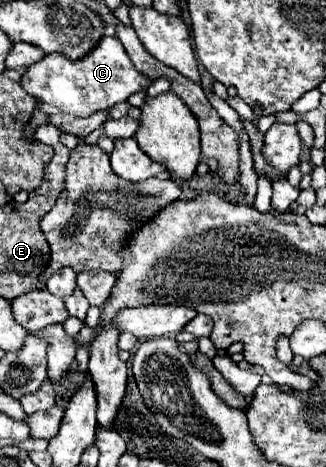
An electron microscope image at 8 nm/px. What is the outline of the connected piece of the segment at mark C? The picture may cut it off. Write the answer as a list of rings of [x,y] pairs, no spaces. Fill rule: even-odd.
[[[103,36],[101,44],[97,44],[93,52],[85,54],[79,60],[69,60],[63,52],[51,52],[43,56],[39,62],[29,66],[27,74],[21,80],[21,86],[31,96],[57,106],[61,112],[87,118],[93,112],[109,110],[115,104],[125,102],[135,92],[143,92],[151,82],[151,78],[137,72],[115,36]]]

